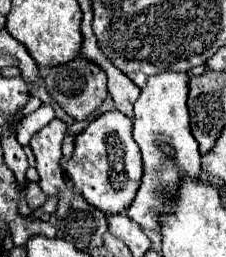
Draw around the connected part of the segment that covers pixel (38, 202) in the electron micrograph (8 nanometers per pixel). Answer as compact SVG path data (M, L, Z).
M28 182L26 184L26 202L28 202L28 208L34 212L38 210L44 202L46 202L46 194L42 192L42 188L36 184L36 182Z

